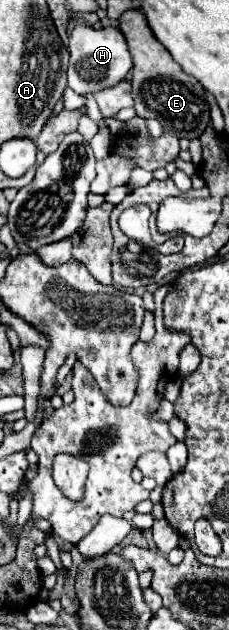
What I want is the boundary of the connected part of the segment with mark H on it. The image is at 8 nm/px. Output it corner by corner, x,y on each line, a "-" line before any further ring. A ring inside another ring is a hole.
77,24
69,36
69,88
77,94
87,96
105,88
111,88
125,80
133,62
129,50
125,48
125,38
119,28
101,28
95,30
85,24

